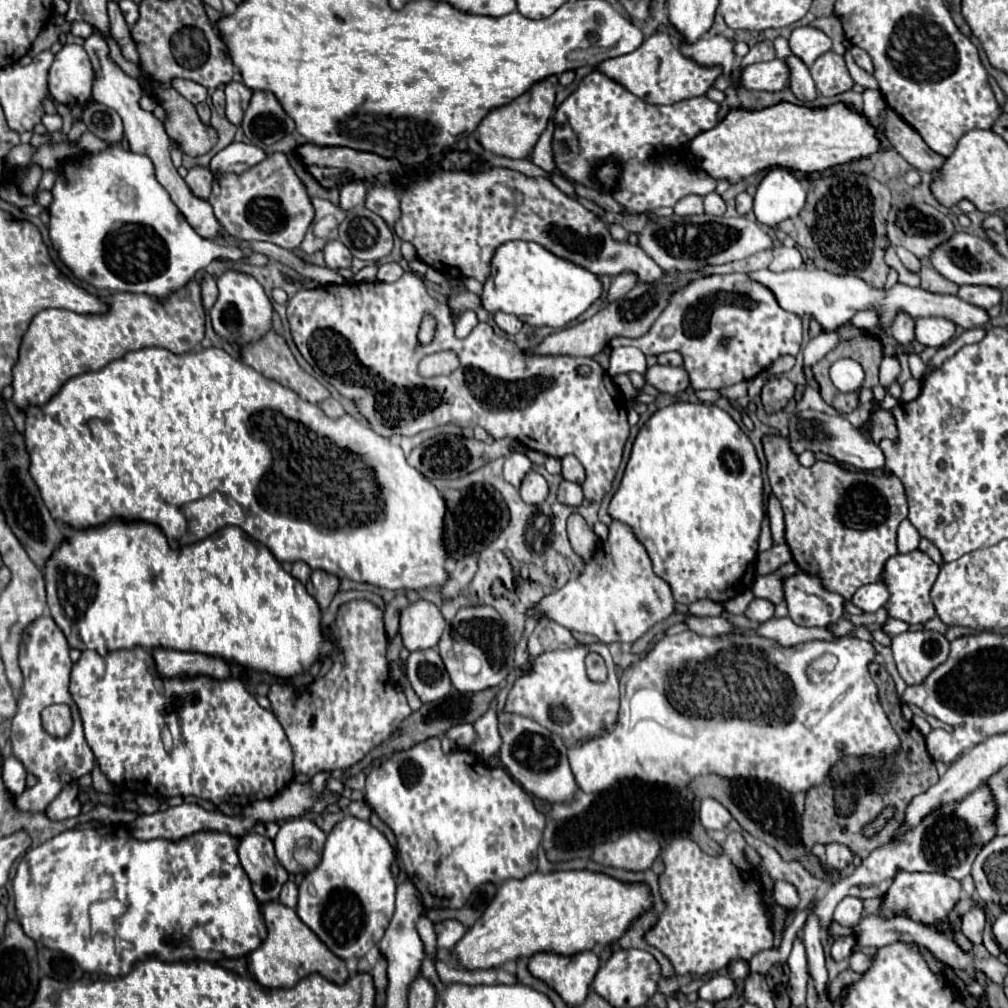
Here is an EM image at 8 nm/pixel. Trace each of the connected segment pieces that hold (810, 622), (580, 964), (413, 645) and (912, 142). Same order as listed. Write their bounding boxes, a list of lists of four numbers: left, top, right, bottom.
[[784,572,846,626],[528,950,600,1006],[400,600,446,650],[884,108,944,172]]

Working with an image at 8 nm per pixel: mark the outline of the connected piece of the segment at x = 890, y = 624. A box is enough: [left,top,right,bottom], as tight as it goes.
[882,618,909,637]

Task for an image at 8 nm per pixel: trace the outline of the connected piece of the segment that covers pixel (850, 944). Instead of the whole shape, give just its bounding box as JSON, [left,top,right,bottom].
[832,934,856,960]

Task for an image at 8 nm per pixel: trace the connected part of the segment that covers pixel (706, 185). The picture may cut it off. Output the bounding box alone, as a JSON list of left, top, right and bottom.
[552,72,720,214]

